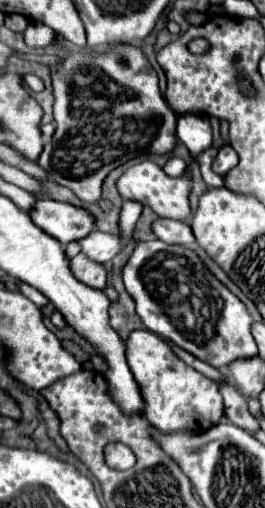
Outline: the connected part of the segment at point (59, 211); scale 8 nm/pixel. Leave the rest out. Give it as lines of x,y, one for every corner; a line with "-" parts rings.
41,199
31,211
31,219
51,237
61,243
71,243
87,237
95,229
95,215
85,207
75,207
71,203

